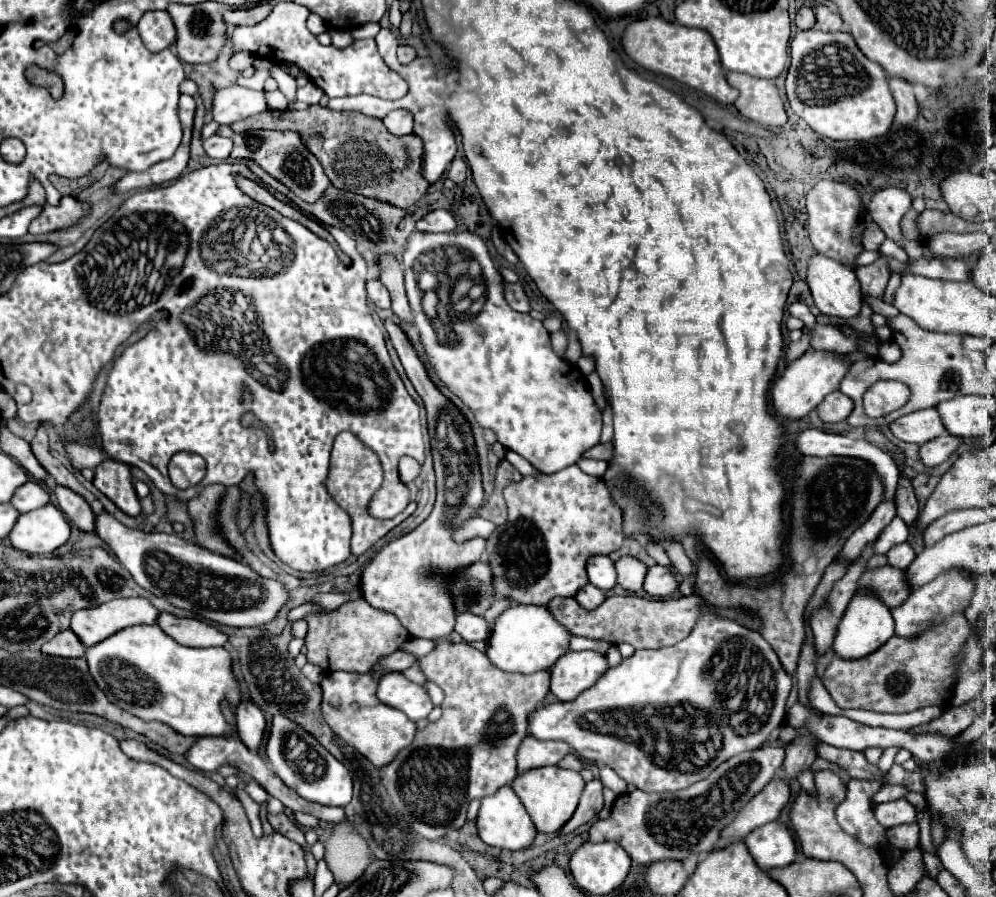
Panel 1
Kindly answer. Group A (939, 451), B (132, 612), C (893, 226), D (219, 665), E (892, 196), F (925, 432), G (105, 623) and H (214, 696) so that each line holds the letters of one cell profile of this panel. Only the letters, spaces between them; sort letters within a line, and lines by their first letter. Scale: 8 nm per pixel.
A
B G
C E
D H
F

